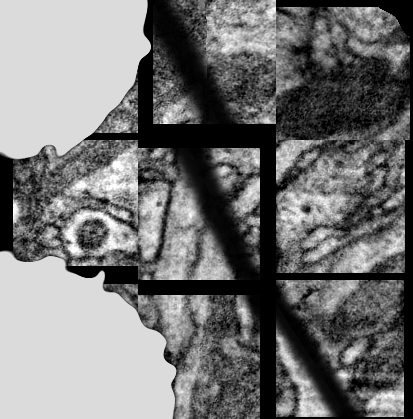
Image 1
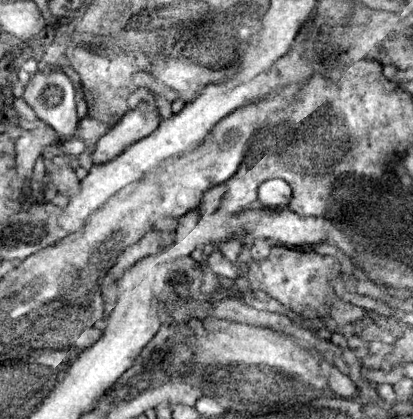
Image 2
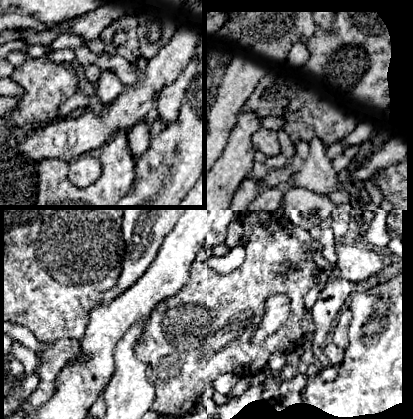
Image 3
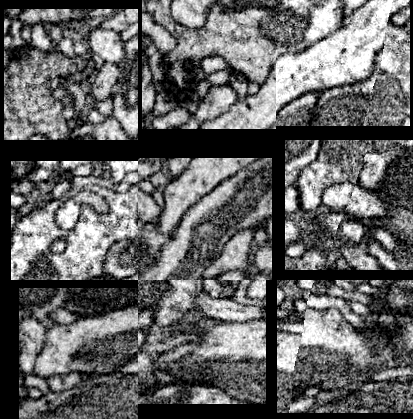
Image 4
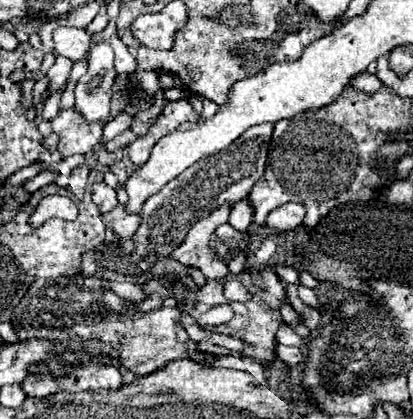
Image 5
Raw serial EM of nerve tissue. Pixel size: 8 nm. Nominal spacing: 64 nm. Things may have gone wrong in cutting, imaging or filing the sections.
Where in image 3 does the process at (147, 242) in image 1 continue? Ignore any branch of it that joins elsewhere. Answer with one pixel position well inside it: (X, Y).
(213, 224)

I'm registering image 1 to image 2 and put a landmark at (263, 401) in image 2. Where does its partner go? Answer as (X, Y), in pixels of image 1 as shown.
(390, 305)

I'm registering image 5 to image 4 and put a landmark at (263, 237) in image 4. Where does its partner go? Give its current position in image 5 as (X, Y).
(220, 228)

